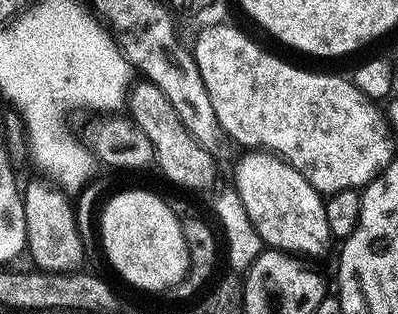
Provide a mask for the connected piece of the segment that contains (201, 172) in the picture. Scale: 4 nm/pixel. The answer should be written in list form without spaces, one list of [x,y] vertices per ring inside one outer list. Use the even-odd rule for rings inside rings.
[[[137,81],[128,89],[127,115],[139,129],[147,133],[147,138],[154,147],[155,167],[158,167],[177,187],[186,187],[189,191],[201,191],[212,185],[217,177],[218,164],[211,153],[187,133],[179,113],[171,109],[171,101],[163,97],[163,89],[148,81]]]

